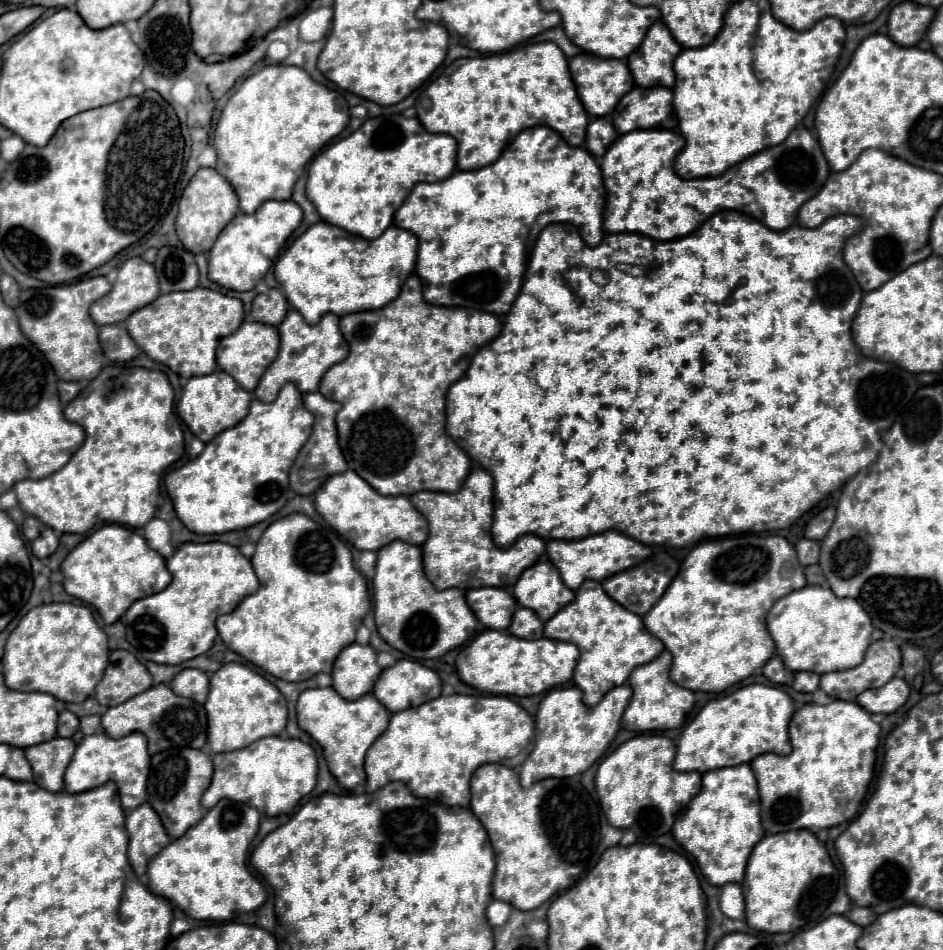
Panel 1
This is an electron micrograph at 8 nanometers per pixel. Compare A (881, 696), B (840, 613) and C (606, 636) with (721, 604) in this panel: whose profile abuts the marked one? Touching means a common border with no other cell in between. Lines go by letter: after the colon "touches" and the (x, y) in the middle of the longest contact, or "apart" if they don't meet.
A: apart
B: touches (770, 609)
C: touches (652, 634)

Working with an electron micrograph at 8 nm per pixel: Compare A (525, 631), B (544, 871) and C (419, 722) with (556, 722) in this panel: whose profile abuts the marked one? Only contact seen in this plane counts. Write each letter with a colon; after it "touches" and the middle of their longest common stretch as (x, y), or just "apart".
A: apart
B: touches (540, 780)
C: touches (533, 743)

